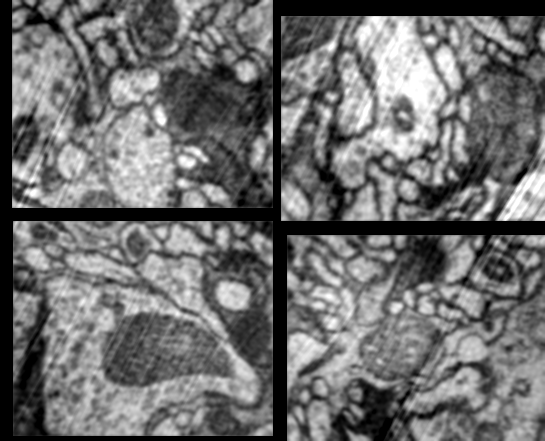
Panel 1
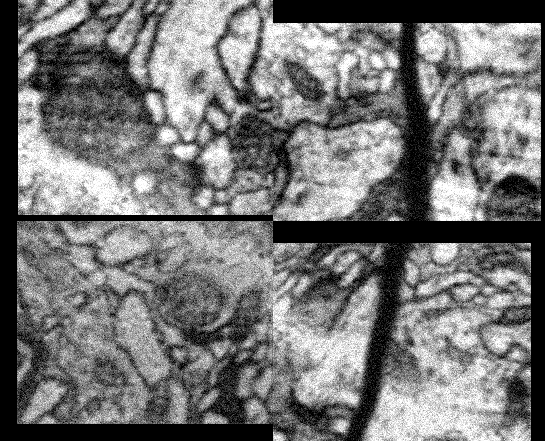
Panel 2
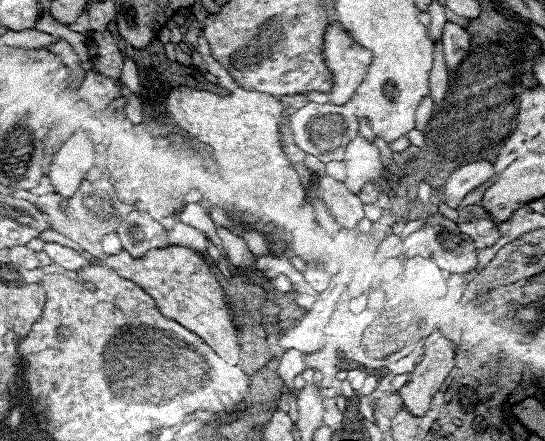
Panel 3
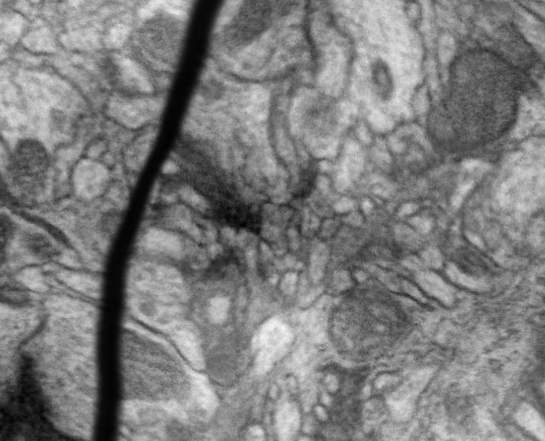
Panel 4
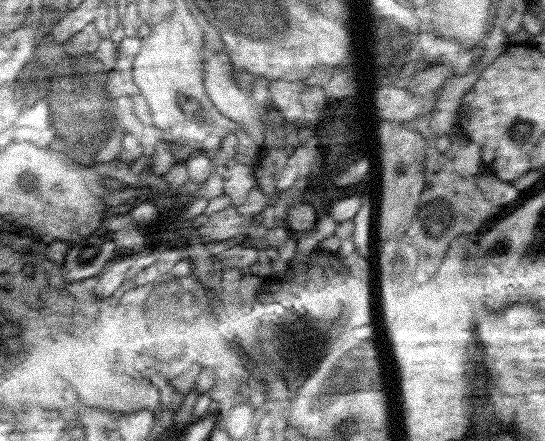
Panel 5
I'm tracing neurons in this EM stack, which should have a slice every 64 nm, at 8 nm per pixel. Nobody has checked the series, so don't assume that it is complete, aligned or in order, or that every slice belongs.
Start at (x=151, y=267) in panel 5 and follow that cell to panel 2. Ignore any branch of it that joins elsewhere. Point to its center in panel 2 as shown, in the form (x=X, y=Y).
(x=177, y=256)

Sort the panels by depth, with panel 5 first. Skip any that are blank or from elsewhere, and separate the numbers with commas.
5, 1, 4, 3, 2

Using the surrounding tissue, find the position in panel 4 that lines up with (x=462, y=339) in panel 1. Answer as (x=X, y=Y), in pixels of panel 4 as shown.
(x=435, y=324)

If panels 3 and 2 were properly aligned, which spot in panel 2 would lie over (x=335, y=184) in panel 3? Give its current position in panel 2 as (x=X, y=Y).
(x=254, y=191)

